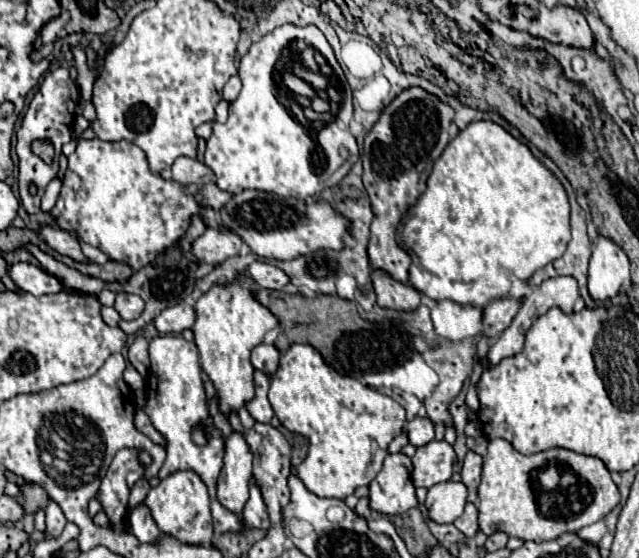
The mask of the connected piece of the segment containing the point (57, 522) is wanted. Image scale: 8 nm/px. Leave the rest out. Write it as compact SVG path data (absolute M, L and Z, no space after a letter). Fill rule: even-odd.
M49 501L49 505L45 507L45 515L47 515L47 531L51 533L51 537L57 539L65 527L67 519L55 501Z

